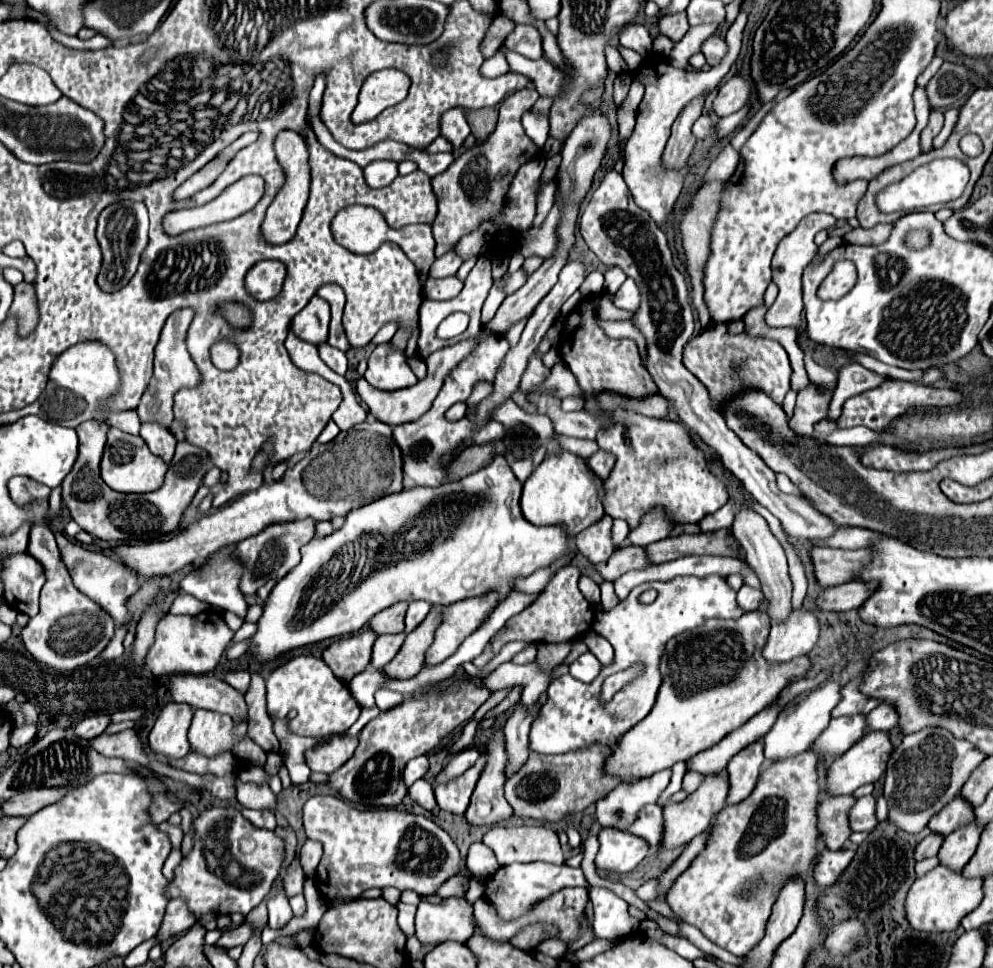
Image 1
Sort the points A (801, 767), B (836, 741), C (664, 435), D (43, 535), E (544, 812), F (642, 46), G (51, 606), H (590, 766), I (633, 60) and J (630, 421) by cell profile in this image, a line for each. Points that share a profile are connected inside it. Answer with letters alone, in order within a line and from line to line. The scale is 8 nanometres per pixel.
A
B
C J
D G
E H
F
I

